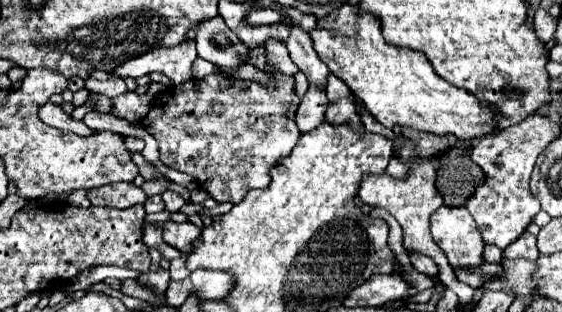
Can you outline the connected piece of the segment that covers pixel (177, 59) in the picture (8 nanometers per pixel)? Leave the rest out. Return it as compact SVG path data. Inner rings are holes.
M183 39L175 47L155 47L137 59L129 59L129 63L121 63L113 69L113 73L121 79L125 77L143 77L153 71L167 75L173 85L181 85L193 77L191 67L197 59L195 39Z

